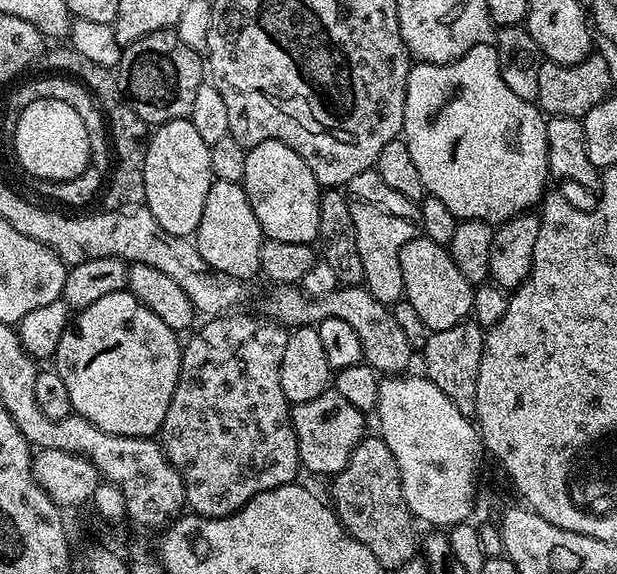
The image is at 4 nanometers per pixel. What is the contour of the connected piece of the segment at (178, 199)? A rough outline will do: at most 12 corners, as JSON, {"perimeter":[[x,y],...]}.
{"perimeter":[[188,117],[155,126],[143,204],[191,238],[214,180]]}

